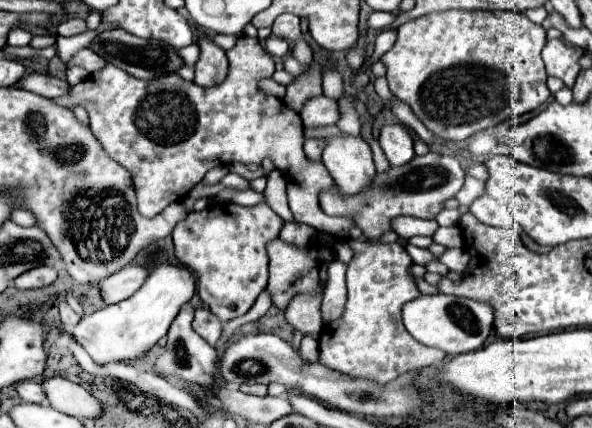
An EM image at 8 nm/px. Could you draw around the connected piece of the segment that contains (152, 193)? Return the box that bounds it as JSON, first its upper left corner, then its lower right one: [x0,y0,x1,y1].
[60,36,352,238]

